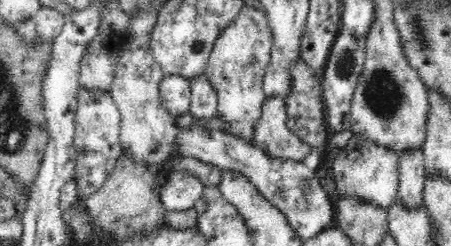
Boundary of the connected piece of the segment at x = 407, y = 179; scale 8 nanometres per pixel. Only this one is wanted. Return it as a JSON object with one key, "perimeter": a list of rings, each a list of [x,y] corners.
{"perimeter":[[[407,150],[399,158],[399,186],[397,201],[407,209],[424,204],[423,189],[426,181],[424,150]]]}

